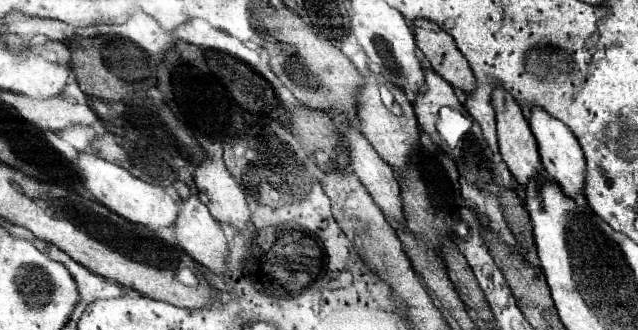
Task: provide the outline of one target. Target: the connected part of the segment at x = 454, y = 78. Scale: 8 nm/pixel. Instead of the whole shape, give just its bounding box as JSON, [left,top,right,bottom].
[412,18,474,92]

